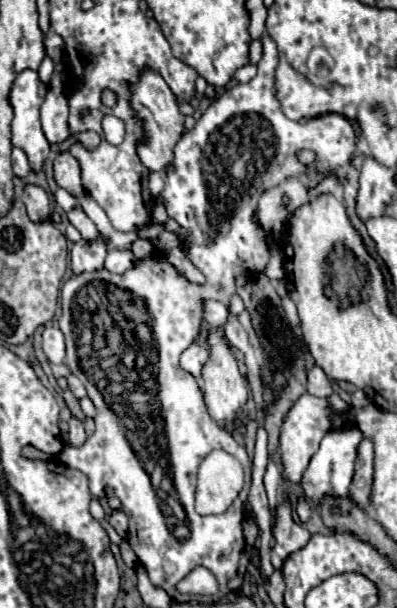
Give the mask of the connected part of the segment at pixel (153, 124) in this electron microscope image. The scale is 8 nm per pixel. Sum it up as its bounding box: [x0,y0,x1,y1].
[129,66,183,170]

